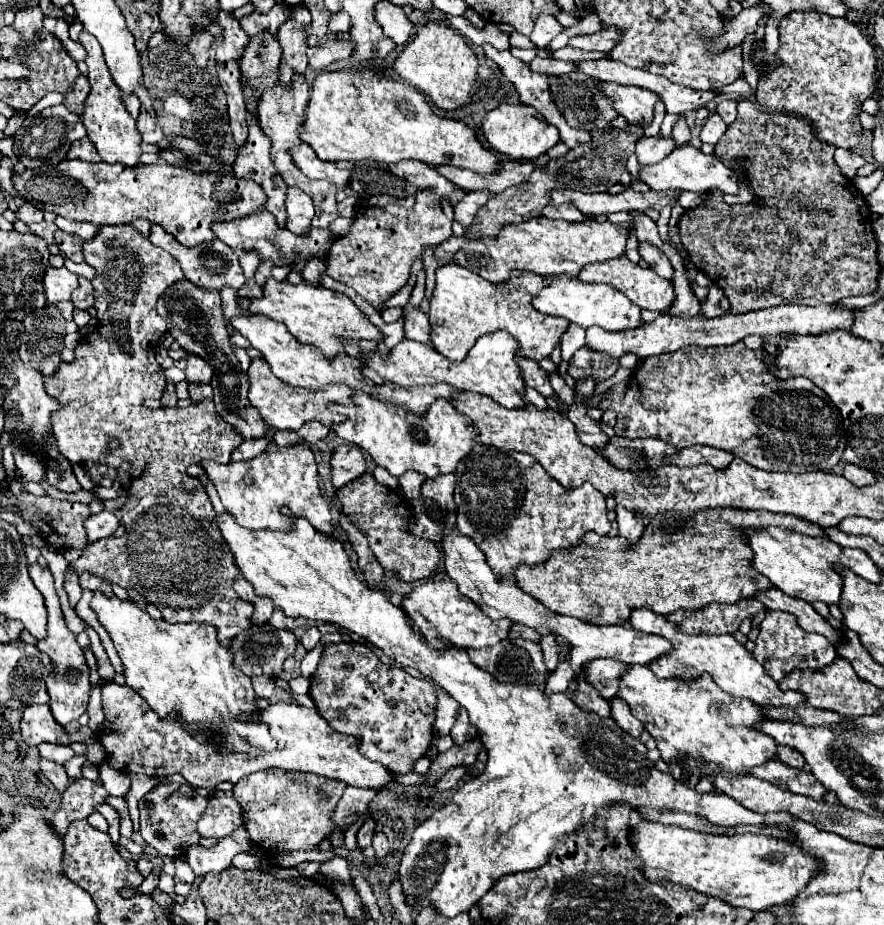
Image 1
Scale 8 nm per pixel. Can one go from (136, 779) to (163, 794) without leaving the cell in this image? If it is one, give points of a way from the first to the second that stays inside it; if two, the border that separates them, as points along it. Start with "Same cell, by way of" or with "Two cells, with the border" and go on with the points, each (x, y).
Two cells, with the border (140, 832), (139, 801), (153, 787), (159, 784)

